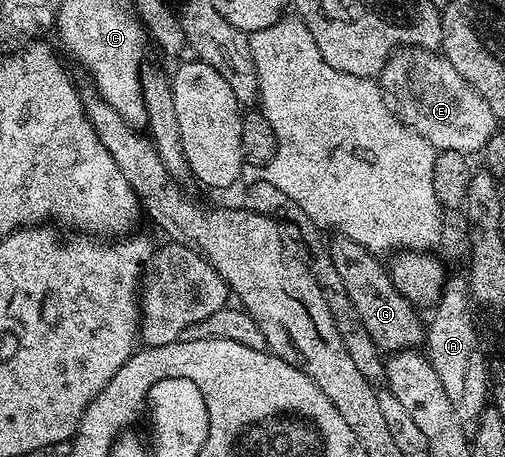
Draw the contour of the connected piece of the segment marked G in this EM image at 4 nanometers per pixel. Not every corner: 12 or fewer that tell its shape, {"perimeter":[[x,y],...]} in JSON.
{"perimeter":[[334,235],[339,288],[382,353],[417,350],[426,321],[374,253]]}

